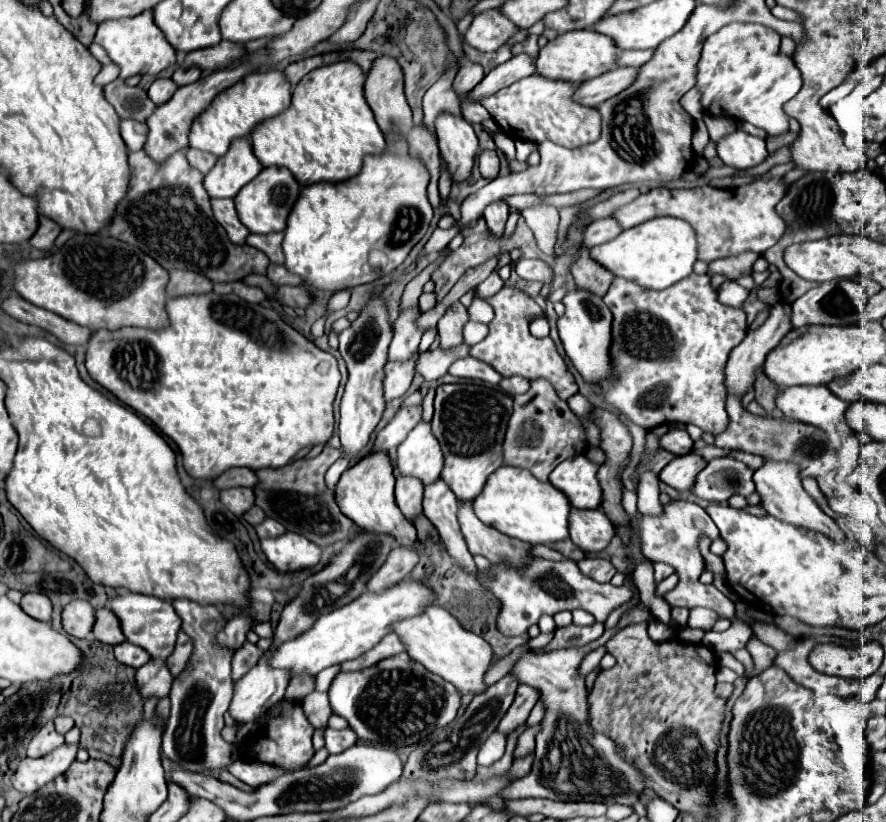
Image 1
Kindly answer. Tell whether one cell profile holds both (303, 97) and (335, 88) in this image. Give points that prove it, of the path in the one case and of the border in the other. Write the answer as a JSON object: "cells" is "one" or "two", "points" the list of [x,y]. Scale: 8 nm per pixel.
{"cells":"one","points":[[319,95]]}

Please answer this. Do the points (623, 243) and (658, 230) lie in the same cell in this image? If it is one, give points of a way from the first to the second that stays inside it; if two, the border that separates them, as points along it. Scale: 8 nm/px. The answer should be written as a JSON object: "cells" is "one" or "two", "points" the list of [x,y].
{"cells":"one","points":[[644,235]]}

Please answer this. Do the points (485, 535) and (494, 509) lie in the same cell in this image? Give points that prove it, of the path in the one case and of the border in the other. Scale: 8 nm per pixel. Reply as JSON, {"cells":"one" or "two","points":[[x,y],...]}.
{"cells":"two","points":[[471,501],[476,516],[484,524],[493,526],[506,536],[510,536],[510,538],[523,540],[533,547]]}

